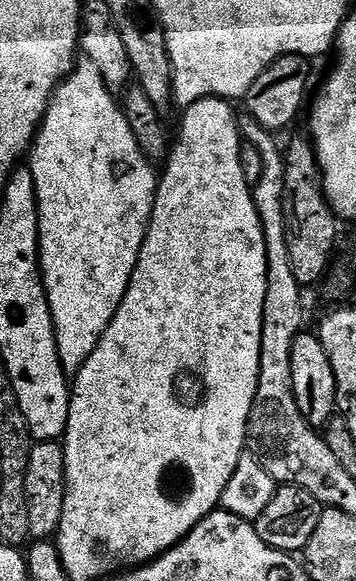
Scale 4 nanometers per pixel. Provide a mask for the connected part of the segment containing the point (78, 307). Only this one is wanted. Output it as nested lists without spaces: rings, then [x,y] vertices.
[[[88,61],[78,62],[73,72],[57,86],[53,102],[33,140],[27,166],[35,177],[39,205],[41,279],[45,282],[55,325],[59,361],[66,376],[73,377],[87,357],[91,357],[95,345],[99,345],[101,334],[111,325],[127,293],[145,232],[149,229],[159,175],[139,149],[135,133],[131,133],[131,125],[125,120],[125,112],[107,89],[103,77],[99,77],[99,69]]]

